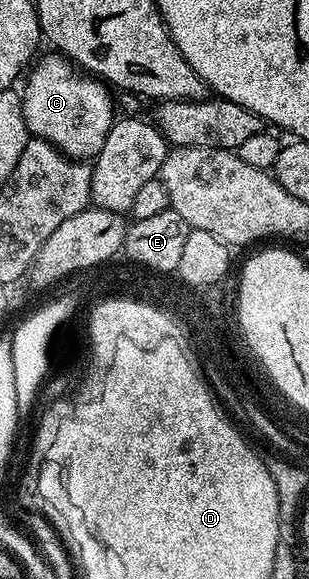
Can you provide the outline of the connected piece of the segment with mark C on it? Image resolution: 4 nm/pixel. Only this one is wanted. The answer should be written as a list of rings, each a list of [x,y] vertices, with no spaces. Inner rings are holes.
[[[58,53],[50,54],[26,72],[27,84],[21,87],[25,125],[34,138],[44,139],[67,158],[94,160],[117,118],[112,92],[104,80],[76,67],[70,59]]]

